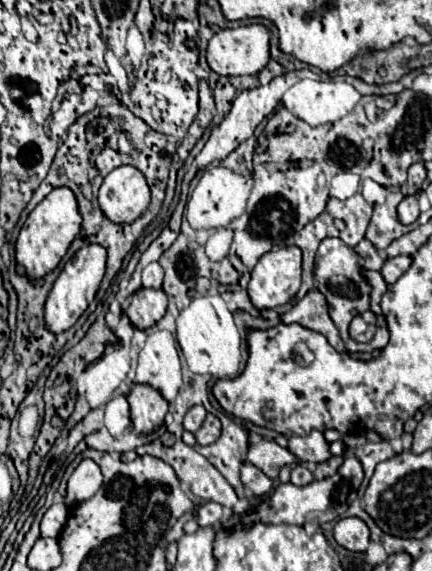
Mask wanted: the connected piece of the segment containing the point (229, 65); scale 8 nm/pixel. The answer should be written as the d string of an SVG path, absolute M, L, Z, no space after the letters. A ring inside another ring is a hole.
M262 24L242 26L242 28L228 28L218 34L214 34L208 42L208 66L220 74L220 76L244 76L244 74L256 74L260 72L270 58L268 52L268 40L270 32Z

